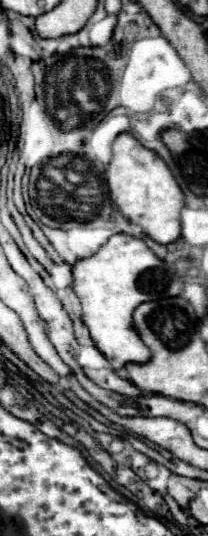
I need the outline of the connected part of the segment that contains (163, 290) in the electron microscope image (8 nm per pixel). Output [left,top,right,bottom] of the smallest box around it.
[72,233,182,369]

